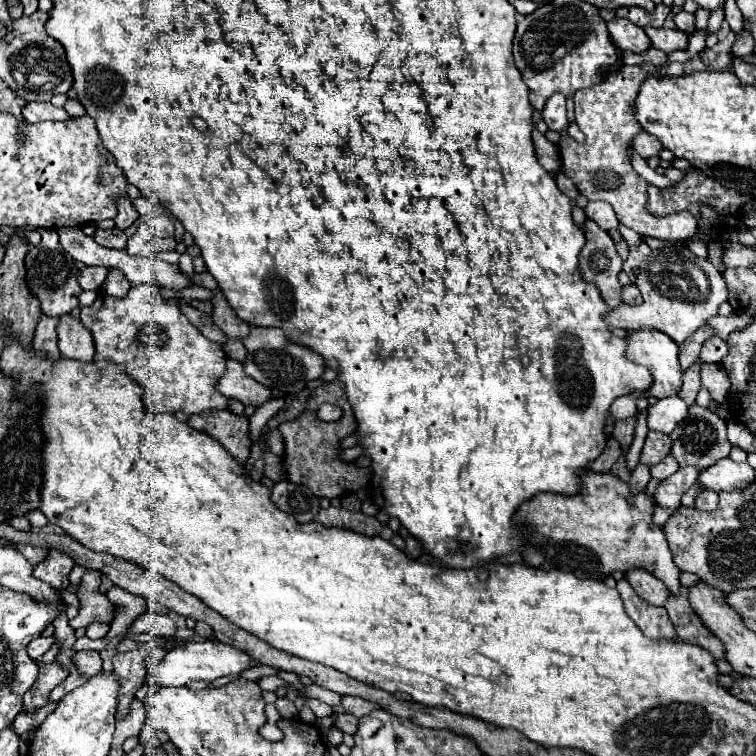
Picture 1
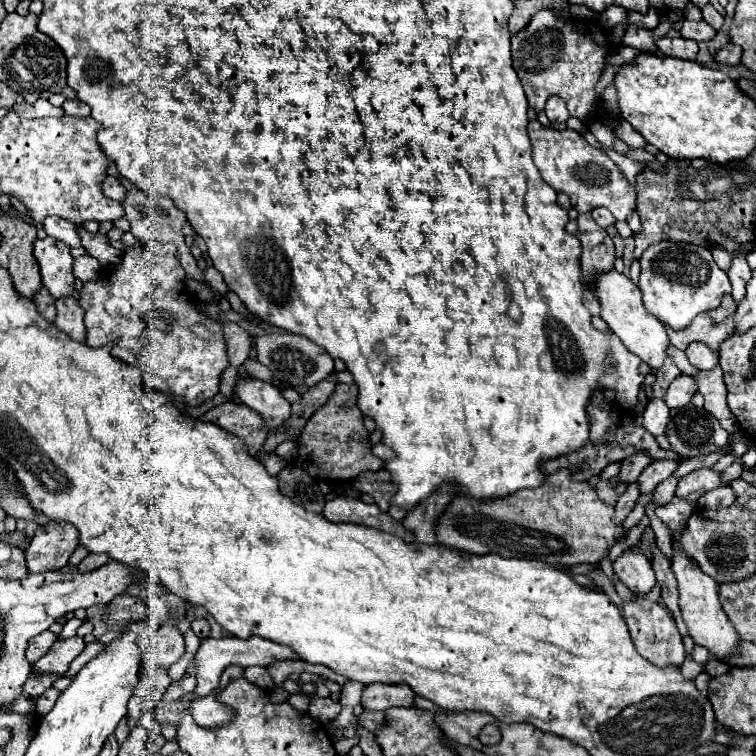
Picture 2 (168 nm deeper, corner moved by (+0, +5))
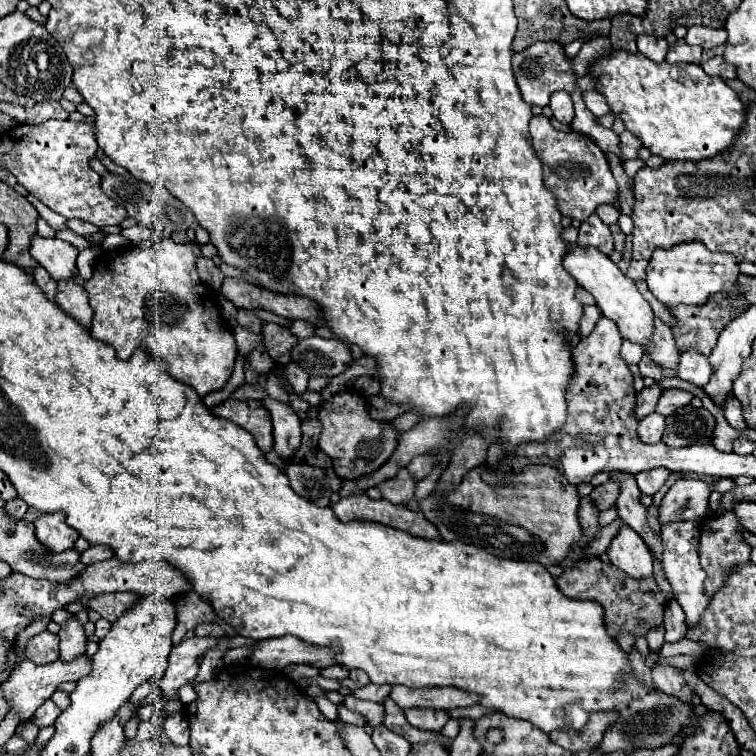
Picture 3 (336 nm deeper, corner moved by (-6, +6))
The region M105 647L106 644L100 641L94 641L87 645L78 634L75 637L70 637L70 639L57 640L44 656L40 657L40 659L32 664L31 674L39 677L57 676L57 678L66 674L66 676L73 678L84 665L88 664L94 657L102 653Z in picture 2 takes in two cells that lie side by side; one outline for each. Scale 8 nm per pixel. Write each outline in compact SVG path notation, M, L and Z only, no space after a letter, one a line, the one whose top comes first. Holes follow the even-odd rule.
M78 634L70 639L57 640L44 656L32 664L31 674L39 677L63 676L70 669L72 661L82 654L86 645Z
M94 641L88 645L85 646L85 648L82 650L82 654L79 655L79 657L76 657L74 661L72 661L72 664L70 664L70 669L68 669L68 672L66 672L66 676L68 677L75 677L79 670L84 667L84 665L88 664L94 657L97 657L102 651L104 651L106 647L106 644L100 641Z

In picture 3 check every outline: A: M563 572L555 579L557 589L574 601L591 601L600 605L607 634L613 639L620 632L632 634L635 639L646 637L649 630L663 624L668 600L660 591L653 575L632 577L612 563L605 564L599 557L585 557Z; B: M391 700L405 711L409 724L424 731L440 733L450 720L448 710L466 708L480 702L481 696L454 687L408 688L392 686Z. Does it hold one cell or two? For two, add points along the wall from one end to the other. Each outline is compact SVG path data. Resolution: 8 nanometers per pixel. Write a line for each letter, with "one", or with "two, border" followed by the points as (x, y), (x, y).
A: one
B: two, border (404, 710), (416, 706), (442, 708), (447, 711)

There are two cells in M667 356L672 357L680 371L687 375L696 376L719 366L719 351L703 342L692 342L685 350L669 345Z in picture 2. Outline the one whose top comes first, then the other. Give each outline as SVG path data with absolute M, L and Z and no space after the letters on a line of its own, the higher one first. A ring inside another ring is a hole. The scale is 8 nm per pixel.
M692 342L685 348L688 360L701 372L714 369L719 366L719 351L714 351L708 344L703 342Z
M669 345L667 349L667 356L674 359L674 363L677 364L682 373L693 376L701 373L701 369L697 369L695 365L692 365L692 363L690 363L690 360L688 360L688 356L686 355L685 350L681 350L672 345Z

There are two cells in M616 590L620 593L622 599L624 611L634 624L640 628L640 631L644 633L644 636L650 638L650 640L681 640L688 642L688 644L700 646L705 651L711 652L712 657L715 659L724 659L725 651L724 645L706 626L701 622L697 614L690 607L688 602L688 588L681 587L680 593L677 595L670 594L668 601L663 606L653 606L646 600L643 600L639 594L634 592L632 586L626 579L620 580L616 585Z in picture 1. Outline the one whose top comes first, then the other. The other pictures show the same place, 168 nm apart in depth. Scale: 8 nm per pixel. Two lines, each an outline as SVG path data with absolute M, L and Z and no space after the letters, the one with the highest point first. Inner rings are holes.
M626 579L618 582L616 590L620 593L627 616L640 628L644 636L657 641L679 640L666 608L653 606L643 600Z
M681 587L677 595L670 594L664 607L674 624L678 639L688 644L700 646L711 652L715 659L724 659L724 645L701 622L688 602L688 588Z

